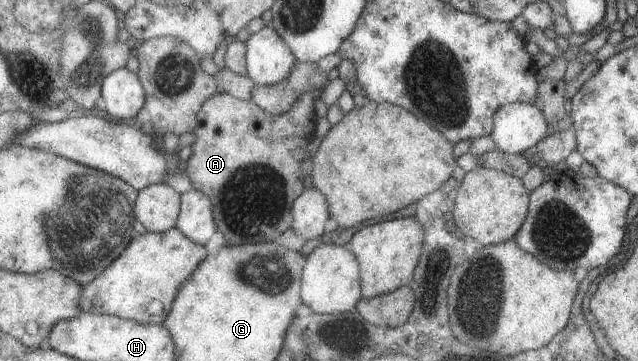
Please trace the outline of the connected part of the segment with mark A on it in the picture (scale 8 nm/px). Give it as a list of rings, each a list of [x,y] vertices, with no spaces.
[[[309,89],[297,97],[293,106],[280,115],[269,114],[255,101],[244,101],[232,94],[219,92],[209,97],[199,114],[196,126],[193,154],[187,161],[186,174],[193,181],[194,188],[212,198],[218,230],[233,246],[253,243],[279,242],[281,234],[292,228],[294,223],[293,205],[304,193],[305,180],[303,162],[307,158],[307,146],[315,136],[315,120],[318,112],[316,102],[321,89]]]

